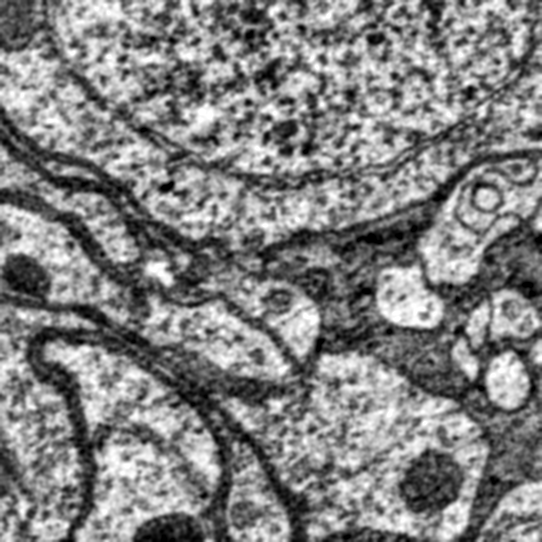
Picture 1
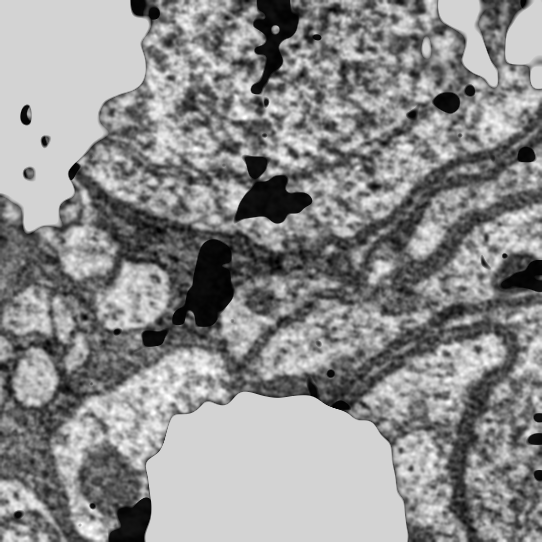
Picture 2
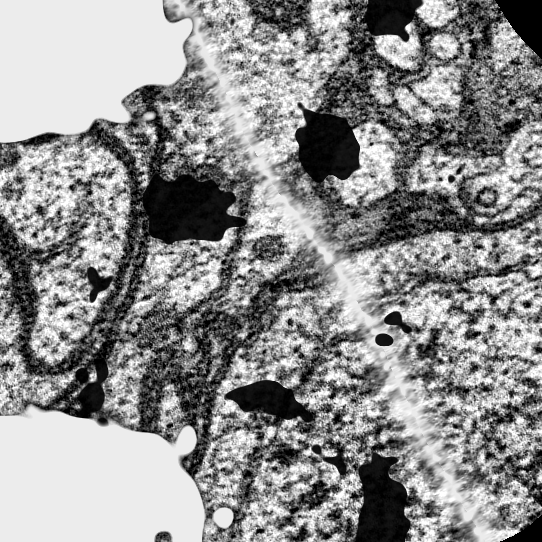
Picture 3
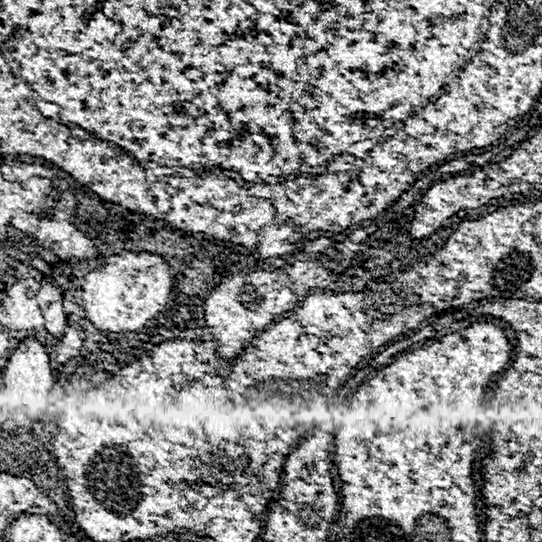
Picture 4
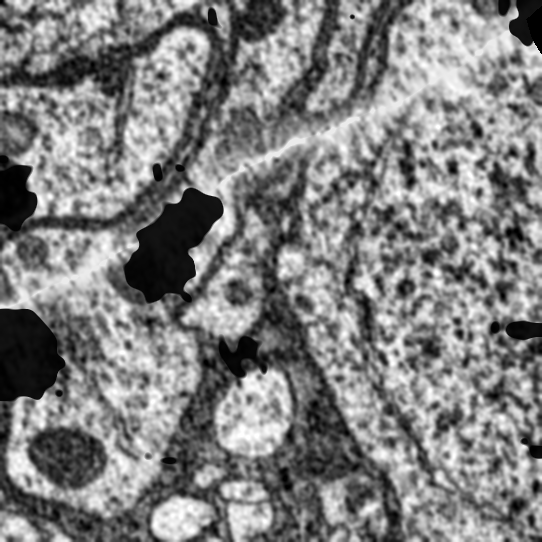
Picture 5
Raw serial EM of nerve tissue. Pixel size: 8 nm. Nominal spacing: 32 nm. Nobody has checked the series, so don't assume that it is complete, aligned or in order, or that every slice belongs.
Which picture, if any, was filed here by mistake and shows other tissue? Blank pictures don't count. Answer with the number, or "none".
none

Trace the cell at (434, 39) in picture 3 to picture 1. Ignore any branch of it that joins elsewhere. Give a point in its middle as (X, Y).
(541, 352)

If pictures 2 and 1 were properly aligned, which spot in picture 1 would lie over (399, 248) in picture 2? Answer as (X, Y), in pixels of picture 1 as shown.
(142, 248)

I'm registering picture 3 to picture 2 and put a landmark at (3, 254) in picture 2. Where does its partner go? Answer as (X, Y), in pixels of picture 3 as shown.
(495, 121)

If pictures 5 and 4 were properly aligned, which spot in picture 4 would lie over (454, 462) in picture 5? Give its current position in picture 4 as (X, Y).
(64, 94)

